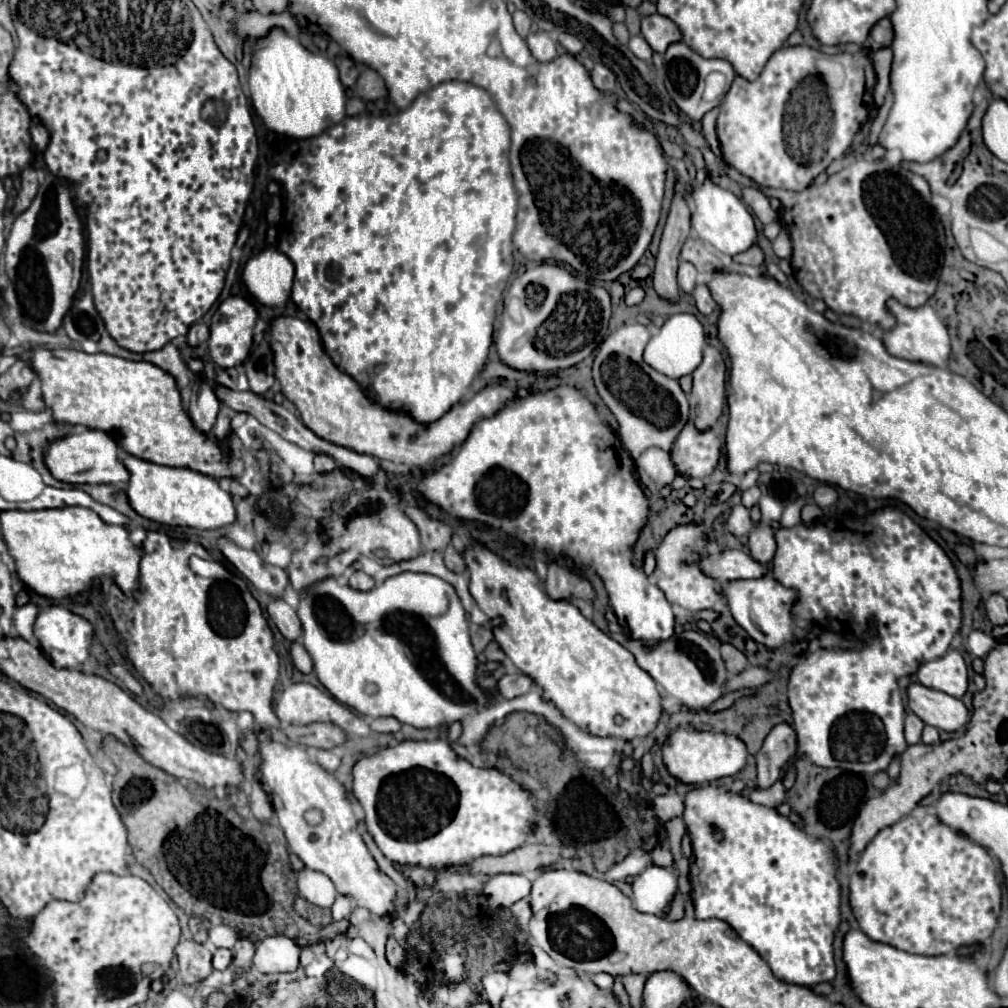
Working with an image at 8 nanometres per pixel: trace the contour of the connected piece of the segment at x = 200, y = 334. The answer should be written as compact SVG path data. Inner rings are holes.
M195 323L195 325L191 325L191 329L189 329L187 335L189 335L189 345L191 345L191 347L197 347L199 343L207 341L209 329L207 329L205 323ZM193 327L195 327L195 329L193 329ZM191 335L193 335L193 339L191 339Z

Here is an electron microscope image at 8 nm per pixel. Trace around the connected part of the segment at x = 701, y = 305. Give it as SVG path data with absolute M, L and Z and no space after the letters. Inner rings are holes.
M697 285L695 291L693 291L693 299L695 299L695 305L697 305L701 315L711 315L717 307L709 289L707 289L707 285Z

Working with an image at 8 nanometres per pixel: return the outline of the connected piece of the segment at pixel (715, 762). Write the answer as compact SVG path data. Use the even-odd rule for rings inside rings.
M679 727L663 743L661 757L663 757L663 765L669 771L669 775L673 775L685 785L697 785L697 783L715 781L715 779L731 777L739 773L745 767L747 749L745 749L745 743L737 739L735 735L725 735L715 729L709 733L691 733L689 729Z

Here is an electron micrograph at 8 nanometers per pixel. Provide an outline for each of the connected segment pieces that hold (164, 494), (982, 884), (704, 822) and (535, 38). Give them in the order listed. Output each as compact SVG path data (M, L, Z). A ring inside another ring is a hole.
M127 455L121 461L131 475L125 491L127 501L131 509L135 509L141 517L163 525L179 525L195 529L217 529L231 525L235 521L233 499L227 491L223 491L215 483L213 477L187 467L155 465L133 455Z
M909 815L881 829L865 847L851 875L849 903L859 929L863 929L871 941L919 955L943 955L991 937L1001 911L1001 887L997 883L993 857L987 849L955 833L935 815L925 815L923 819Z
M703 785L697 787L695 791L691 791L685 797L685 813L683 813L683 821L687 825L689 837L691 837L691 847L693 847L693 855L691 855L691 871L689 871L689 881L691 881L691 897L693 897L693 905L695 905L695 917L697 919L723 919L727 921L737 933L739 937L749 943L761 957L763 961L769 965L769 969L773 971L773 975L785 983L793 983L793 985L801 985L801 987L813 987L817 983L823 981L831 981L835 977L835 961L833 961L833 935L837 931L837 921L839 921L839 883L835 879L835 853L833 847L825 841L817 841L817 839L809 839L801 829L797 829L787 817L779 815L775 809L765 807L765 805L755 805L751 801L747 801L745 797L737 795L737 793L729 793L727 789L721 787L713 787L713 785ZM713 827L719 829L723 833L723 841L717 843L713 837Z
M543 31L531 33L527 37L527 47L537 61L547 63L557 57L557 47L555 47L555 41L549 37L549 33L543 33Z

